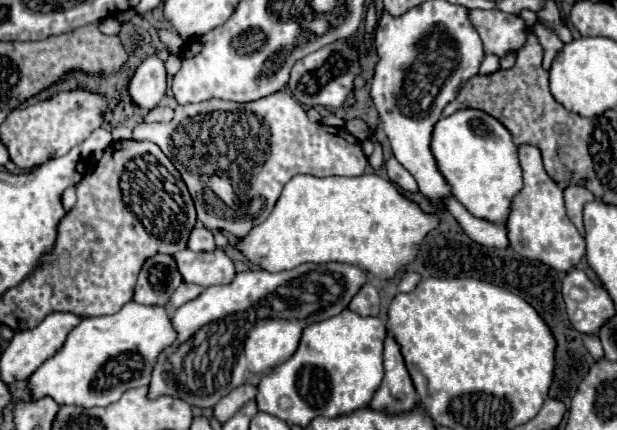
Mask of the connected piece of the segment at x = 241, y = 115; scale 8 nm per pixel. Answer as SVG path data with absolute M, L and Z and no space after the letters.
M287 92L235 104L227 100L205 100L199 104L183 104L175 108L175 118L167 124L137 124L133 140L151 140L181 172L197 206L197 218L209 230L225 230L235 238L247 236L253 226L267 220L283 186L297 174L311 176L359 176L367 168L367 156L359 140L345 128L331 128L311 122L303 106Z

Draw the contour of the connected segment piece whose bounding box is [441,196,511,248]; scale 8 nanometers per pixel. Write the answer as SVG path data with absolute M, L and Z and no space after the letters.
M453 196L441 198L441 202L445 204L445 210L455 216L455 220L461 224L463 232L475 240L477 244L489 246L489 248L509 248L509 238L507 238L507 226L505 224L493 224L489 220L481 220L475 218L473 214L469 214Z

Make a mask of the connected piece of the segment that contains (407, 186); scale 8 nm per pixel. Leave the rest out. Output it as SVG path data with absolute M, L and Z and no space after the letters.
M391 156L389 160L385 160L385 168L387 168L387 176L391 182L395 182L399 188L403 188L405 192L417 192L417 182L415 178L395 160L395 156Z

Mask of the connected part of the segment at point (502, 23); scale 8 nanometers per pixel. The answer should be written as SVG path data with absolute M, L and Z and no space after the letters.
M471 10L469 16L483 40L485 54L497 54L503 58L507 52L515 52L517 46L523 46L529 34L519 16L499 10Z

